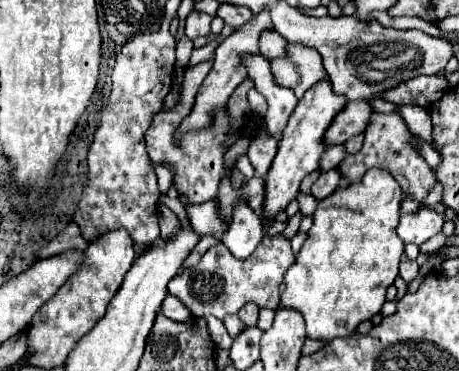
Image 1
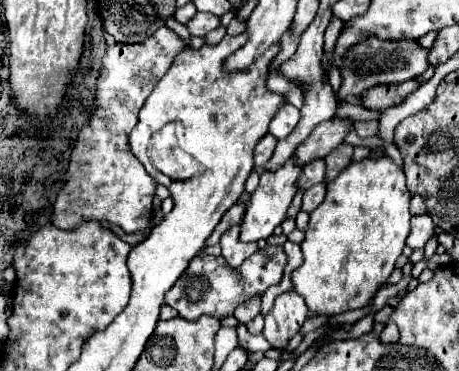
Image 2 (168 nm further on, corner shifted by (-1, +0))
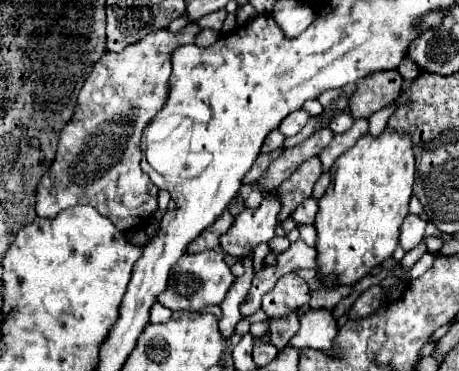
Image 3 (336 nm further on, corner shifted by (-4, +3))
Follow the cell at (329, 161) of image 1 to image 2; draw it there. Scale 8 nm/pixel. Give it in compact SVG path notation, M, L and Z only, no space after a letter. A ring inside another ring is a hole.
M313 160L303 166L299 188L311 188L317 182L325 180L325 160Z

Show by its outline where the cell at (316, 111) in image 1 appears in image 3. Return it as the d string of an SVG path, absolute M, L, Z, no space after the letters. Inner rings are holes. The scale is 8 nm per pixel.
M264 195L264 201L258 209L244 209L220 237L220 249L230 257L246 257L254 251L256 245L268 243L274 237L276 215L280 211L280 201L276 195Z

